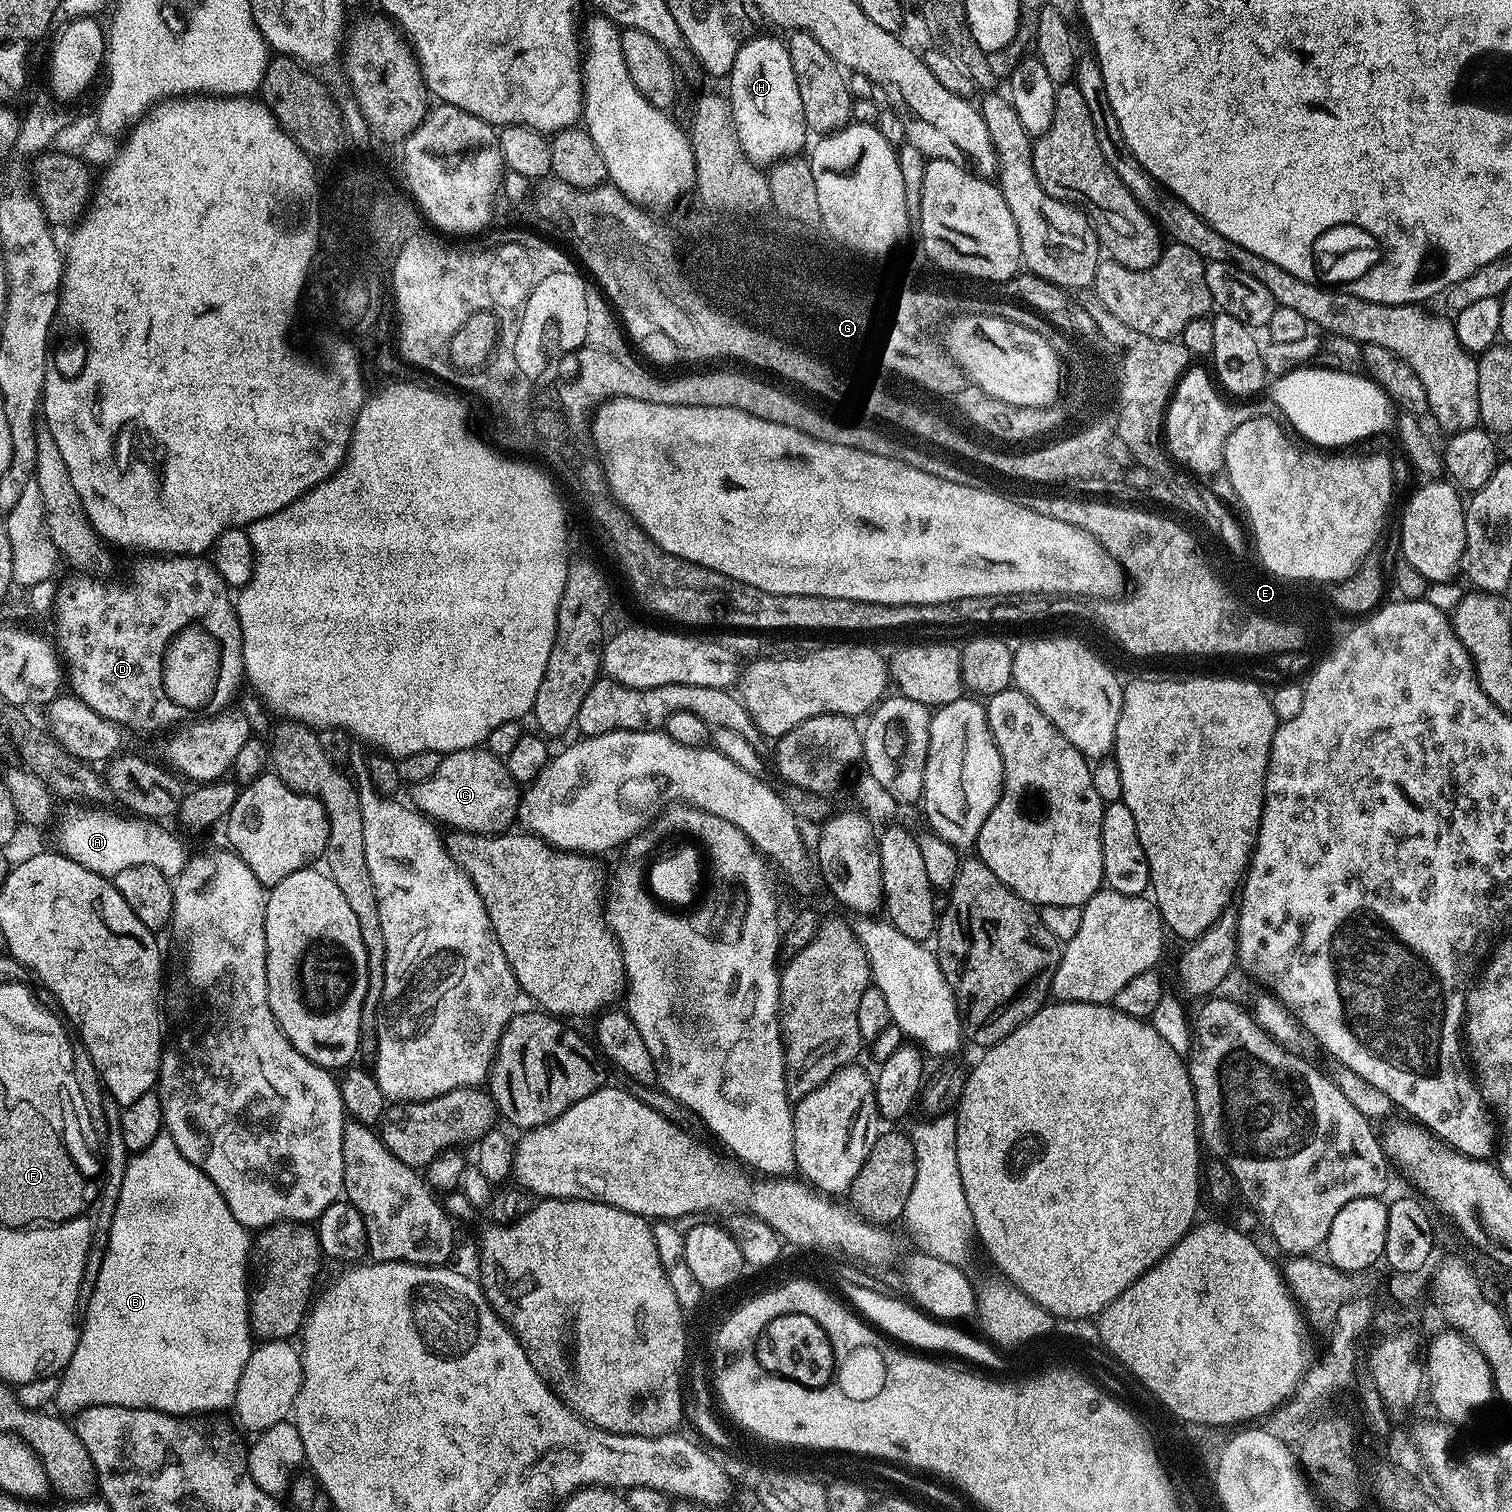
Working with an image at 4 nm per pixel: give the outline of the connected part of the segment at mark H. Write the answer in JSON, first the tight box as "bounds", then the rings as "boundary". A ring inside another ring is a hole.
{"bounds":[726,36,804,166],"boundary":[[[762,36],[753,38],[738,50],[727,73],[726,95],[735,109],[736,127],[747,157],[756,165],[769,166],[775,160],[784,160],[804,148],[804,115],[798,98],[798,86],[792,63],[783,39]]]}

